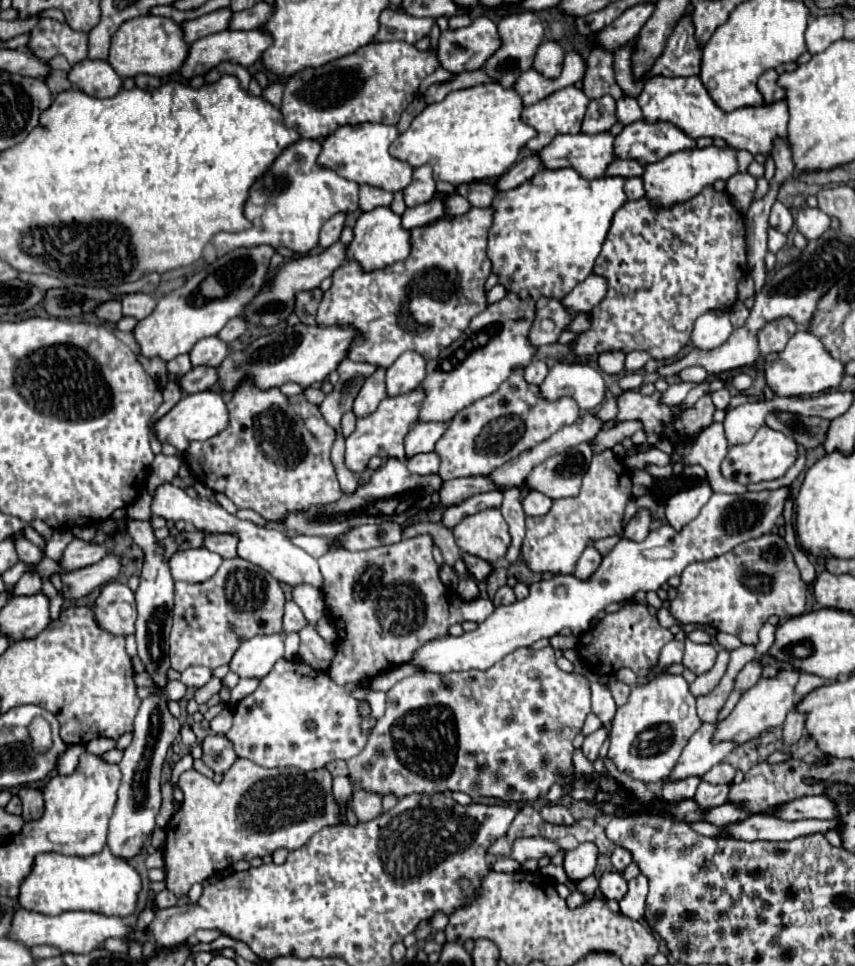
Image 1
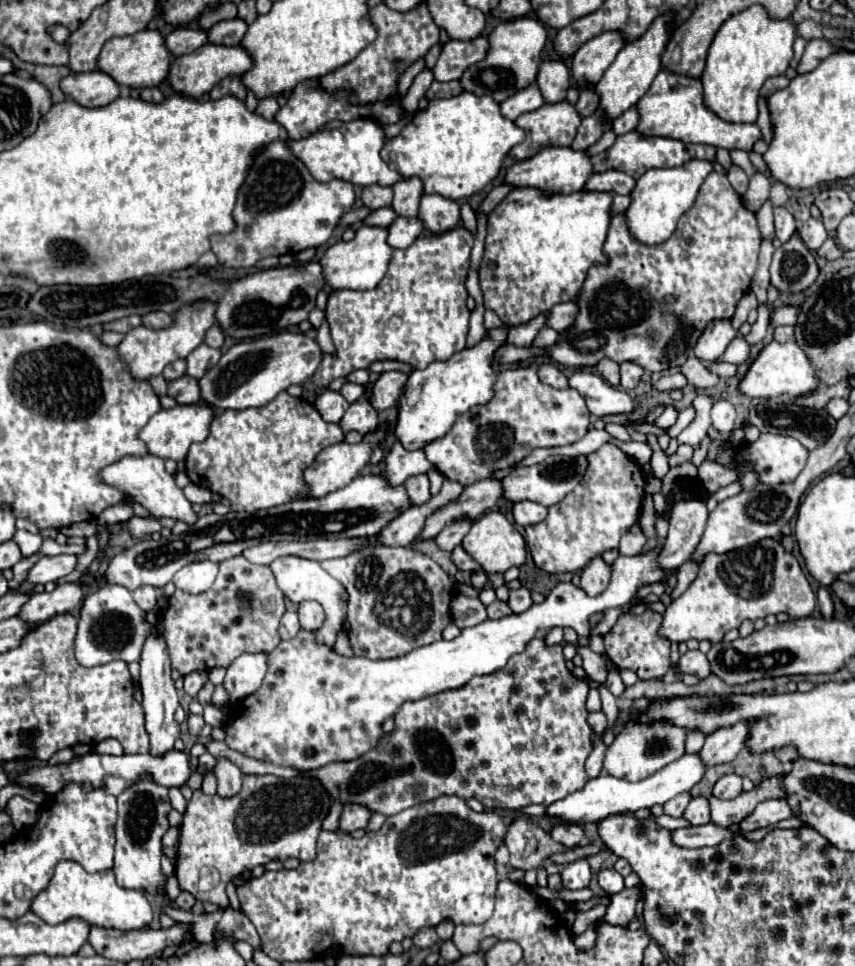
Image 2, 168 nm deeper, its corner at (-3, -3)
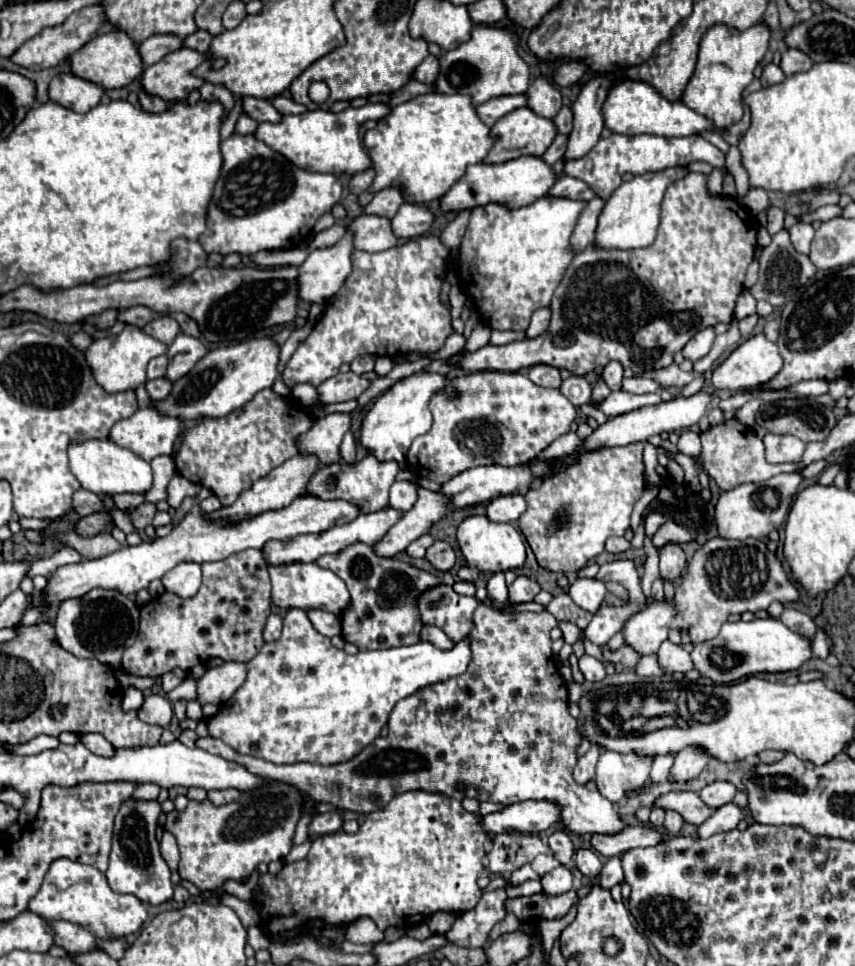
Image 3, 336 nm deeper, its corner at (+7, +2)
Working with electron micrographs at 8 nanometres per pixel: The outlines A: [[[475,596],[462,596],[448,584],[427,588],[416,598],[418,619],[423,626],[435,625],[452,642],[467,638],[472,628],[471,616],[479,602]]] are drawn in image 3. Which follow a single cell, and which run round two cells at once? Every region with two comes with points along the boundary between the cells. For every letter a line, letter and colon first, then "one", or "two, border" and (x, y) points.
A: one

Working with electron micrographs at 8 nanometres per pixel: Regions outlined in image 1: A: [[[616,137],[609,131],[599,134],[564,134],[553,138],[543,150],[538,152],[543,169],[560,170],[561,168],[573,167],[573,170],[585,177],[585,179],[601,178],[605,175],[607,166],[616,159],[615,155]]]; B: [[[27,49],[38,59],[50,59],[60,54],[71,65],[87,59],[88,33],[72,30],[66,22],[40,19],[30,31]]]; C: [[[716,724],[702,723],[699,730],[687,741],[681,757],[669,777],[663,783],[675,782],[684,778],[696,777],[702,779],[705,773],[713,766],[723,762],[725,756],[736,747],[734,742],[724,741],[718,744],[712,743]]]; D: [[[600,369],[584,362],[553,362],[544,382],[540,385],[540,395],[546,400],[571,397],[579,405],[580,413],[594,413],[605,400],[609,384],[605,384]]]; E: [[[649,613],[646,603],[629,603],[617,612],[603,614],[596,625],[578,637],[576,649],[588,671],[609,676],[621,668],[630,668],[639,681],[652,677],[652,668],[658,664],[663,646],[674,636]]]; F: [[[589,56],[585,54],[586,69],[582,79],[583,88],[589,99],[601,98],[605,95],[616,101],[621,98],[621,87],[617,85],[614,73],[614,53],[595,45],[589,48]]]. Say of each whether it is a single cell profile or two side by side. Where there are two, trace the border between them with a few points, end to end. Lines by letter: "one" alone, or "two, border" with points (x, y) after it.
A: one
B: one
C: one
D: one
E: one
F: one

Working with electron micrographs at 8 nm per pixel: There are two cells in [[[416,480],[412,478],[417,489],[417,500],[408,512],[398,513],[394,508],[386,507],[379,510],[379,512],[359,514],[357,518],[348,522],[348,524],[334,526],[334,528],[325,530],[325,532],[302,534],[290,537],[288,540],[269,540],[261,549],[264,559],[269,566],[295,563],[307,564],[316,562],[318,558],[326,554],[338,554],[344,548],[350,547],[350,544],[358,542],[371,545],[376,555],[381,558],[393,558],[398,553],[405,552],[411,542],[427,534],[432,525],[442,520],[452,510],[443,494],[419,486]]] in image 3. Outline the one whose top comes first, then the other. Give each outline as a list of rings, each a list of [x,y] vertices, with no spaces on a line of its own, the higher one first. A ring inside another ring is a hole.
[[[412,478],[417,489],[417,500],[412,509],[401,513],[397,524],[394,524],[376,544],[371,545],[378,557],[393,558],[398,553],[405,552],[411,542],[427,534],[432,525],[452,510],[443,494],[419,486],[416,480]]]
[[[386,507],[383,510],[379,510],[379,512],[359,514],[357,518],[348,522],[348,524],[334,526],[334,528],[325,530],[325,532],[302,534],[290,537],[288,540],[269,540],[264,544],[261,552],[263,552],[264,559],[269,566],[316,562],[318,558],[326,554],[342,552],[344,548],[350,547],[350,544],[353,543],[376,544],[378,540],[384,537],[386,532],[390,531],[391,527],[394,527],[394,524],[397,524],[397,520],[400,520],[400,517],[401,513],[398,513],[397,510]]]

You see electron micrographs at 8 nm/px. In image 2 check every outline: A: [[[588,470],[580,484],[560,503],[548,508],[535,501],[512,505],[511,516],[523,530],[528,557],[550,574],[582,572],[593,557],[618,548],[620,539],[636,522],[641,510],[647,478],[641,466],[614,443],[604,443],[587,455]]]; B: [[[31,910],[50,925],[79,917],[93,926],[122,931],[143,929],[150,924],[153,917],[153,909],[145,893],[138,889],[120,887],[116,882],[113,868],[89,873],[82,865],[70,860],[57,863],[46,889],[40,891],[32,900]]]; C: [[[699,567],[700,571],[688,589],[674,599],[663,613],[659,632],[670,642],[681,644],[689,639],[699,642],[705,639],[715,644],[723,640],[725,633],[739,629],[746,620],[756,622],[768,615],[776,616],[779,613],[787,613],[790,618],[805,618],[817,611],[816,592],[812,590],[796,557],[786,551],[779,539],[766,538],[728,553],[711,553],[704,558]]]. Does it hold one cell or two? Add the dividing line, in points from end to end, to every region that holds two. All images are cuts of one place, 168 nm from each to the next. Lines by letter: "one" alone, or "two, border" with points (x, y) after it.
A: two, border (548, 508), (547, 514), (542, 520), (528, 524), (522, 529)
B: one
C: one

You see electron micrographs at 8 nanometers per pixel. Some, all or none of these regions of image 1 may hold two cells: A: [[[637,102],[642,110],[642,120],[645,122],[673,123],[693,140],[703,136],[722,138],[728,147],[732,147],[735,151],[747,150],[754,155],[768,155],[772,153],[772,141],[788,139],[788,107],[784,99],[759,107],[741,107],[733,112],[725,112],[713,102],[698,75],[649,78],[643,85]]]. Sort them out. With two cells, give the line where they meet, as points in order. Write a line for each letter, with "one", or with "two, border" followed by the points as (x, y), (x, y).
A: one

